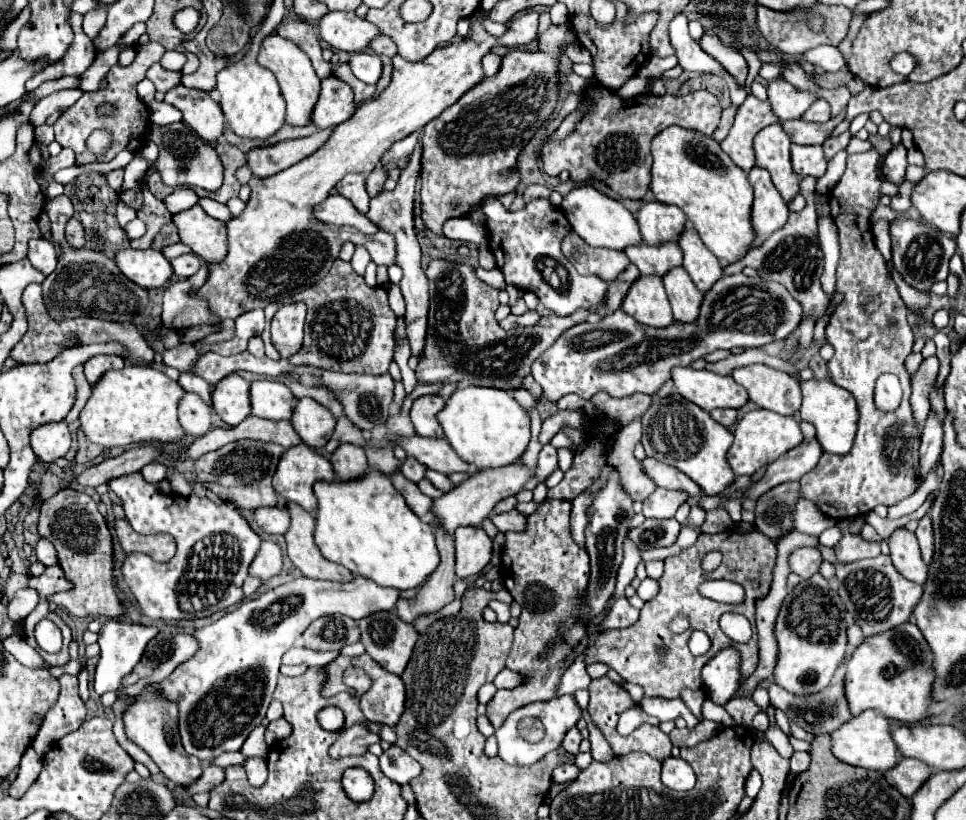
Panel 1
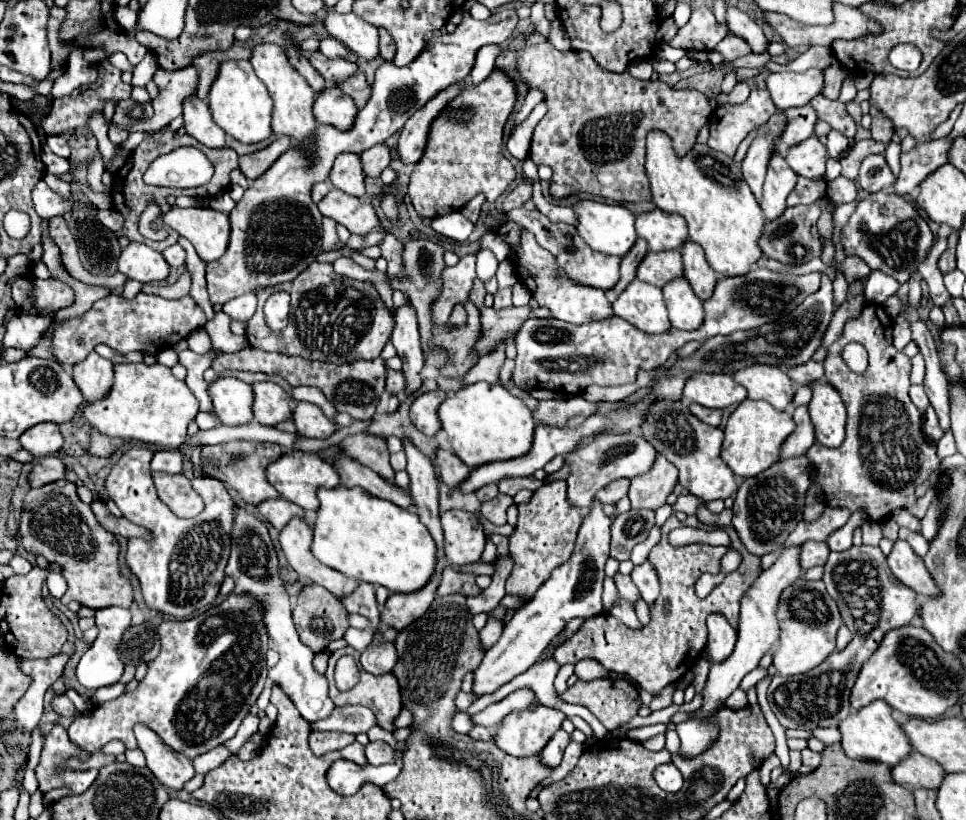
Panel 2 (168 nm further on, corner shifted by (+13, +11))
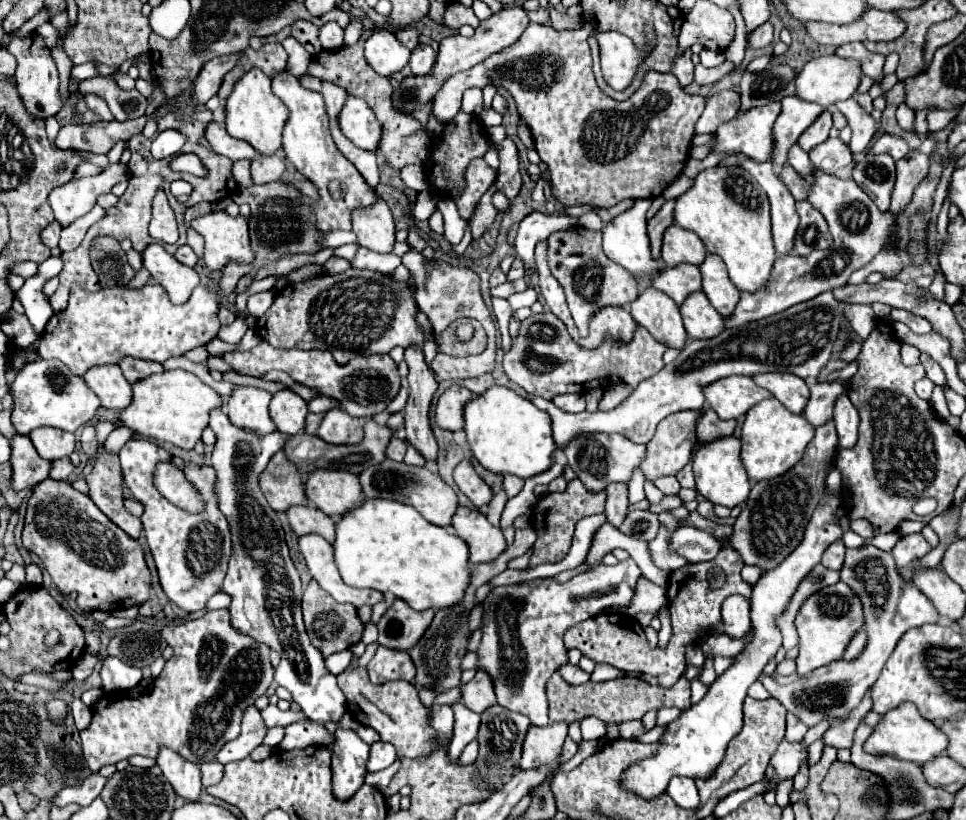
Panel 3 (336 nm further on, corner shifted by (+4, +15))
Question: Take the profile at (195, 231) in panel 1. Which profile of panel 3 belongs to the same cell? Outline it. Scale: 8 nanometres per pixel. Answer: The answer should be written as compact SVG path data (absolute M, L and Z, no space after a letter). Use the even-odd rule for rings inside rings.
M212 211L192 219L190 227L198 231L206 241L204 263L210 271L220 271L228 259L240 263L250 263L254 259L246 217L232 217L226 211Z

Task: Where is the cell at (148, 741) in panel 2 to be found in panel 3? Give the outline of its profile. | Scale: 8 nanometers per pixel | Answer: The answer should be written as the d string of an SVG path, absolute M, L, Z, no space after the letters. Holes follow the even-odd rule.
M162 747L158 757L158 767L162 769L164 777L172 783L174 791L184 797L186 801L196 801L200 795L200 765L194 765L186 761L184 757L178 757L172 749Z

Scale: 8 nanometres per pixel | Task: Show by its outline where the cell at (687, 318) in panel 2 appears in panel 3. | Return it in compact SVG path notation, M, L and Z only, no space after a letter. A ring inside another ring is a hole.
M690 293L680 305L680 315L690 339L710 339L724 329L722 315L710 305L704 293Z

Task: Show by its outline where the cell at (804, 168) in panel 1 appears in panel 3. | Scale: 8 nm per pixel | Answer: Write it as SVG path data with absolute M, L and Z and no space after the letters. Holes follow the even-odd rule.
M826 139L824 143L808 151L808 155L812 165L816 169L822 169L824 173L836 173L840 167L846 167L852 161L852 153L848 145L842 143L842 139Z

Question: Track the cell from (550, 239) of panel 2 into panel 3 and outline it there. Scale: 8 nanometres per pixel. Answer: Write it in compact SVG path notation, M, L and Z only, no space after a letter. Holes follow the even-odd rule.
M574 227L574 229L564 229L558 233L552 233L548 237L548 265L552 275L558 279L558 283L566 291L566 301L572 311L574 323L580 329L580 335L586 335L588 327L588 317L606 307L606 305L620 305L628 307L638 297L638 281L626 273L626 269L614 265L604 253L602 253L602 233L584 229L584 227Z

